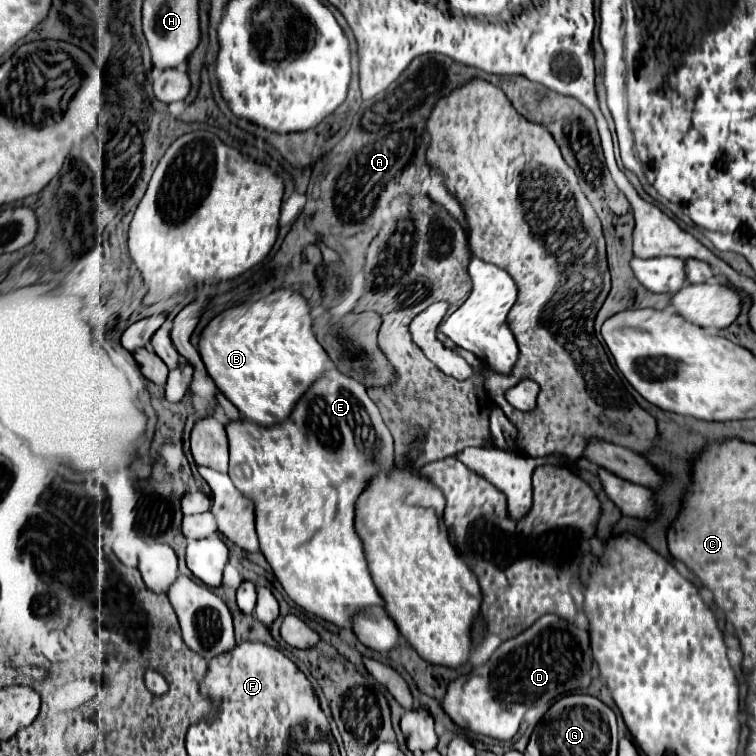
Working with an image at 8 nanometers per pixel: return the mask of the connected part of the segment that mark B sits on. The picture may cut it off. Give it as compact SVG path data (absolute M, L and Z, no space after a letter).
M276 289L276 291L272 291L270 295L266 295L266 297L258 299L258 301L254 301L254 303L250 303L250 305L246 305L246 307L238 307L238 305L236 305L236 307L226 309L224 313L220 313L218 317L214 317L214 319L202 329L202 333L200 333L200 343L198 343L198 351L200 351L200 357L202 357L204 365L206 365L208 375L210 375L210 377L214 379L214 383L218 385L220 393L222 393L246 419L250 419L250 421L254 421L254 423L258 423L258 425L264 425L264 427L276 425L276 423L284 421L284 419L290 415L292 407L294 407L296 401L304 395L304 391L312 385L312 381L316 381L316 379L324 373L324 363L328 361L326 351L322 349L322 345L316 341L316 337L314 337L314 333L312 333L310 305L308 305L308 301L306 301L298 291L294 291L294 289Z

